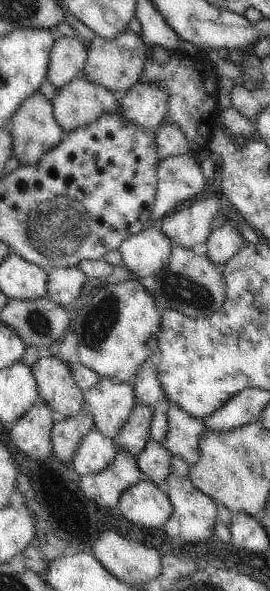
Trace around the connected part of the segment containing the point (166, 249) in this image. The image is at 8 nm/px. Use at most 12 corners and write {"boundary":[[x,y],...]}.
{"boundary":[[158,224],[118,249],[135,278],[155,275],[173,247]]}

